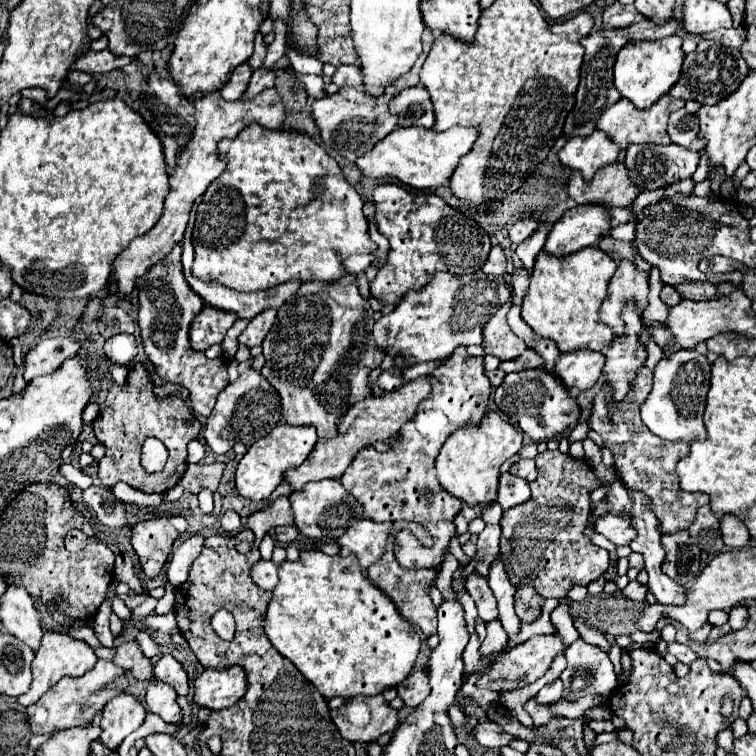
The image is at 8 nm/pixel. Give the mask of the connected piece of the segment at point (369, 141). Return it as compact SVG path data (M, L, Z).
M343 87L331 97L315 99L313 121L327 149L333 149L349 161L355 161L355 157L361 157L363 153L371 151L373 145L387 137L397 125L397 117L391 115L387 109L391 97L391 93L383 93L381 97L369 97L363 91L357 91L355 87Z

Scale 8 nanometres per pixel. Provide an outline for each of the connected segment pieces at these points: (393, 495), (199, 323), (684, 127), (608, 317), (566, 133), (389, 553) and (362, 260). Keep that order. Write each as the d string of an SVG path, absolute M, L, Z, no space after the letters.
M463 345L455 349L447 361L433 369L429 381L431 397L421 401L415 417L399 429L399 437L391 443L391 451L359 451L355 461L343 473L341 483L363 505L363 519L389 523L405 519L429 529L433 549L437 549L437 557L429 557L429 569L439 573L443 553L449 551L449 541L455 535L453 517L459 513L463 503L439 485L435 457L453 431L479 425L489 409L491 383L483 373L483 357L471 357Z
M203 307L189 329L189 341L195 351L205 351L207 347L221 343L227 329L237 321L233 313L223 313L213 307Z
M679 109L669 115L667 133L671 137L671 143L677 143L685 149L701 151L705 147L705 140L697 139L697 131L699 131L699 121L691 117L687 109Z
M621 259L617 265L615 275L609 281L607 297L599 309L599 317L605 325L613 329L615 335L623 333L623 321L621 321L621 307L625 305L625 299L635 299L637 307L643 311L647 307L647 295L649 295L649 277L645 271L639 271L633 261Z
M671 19L665 25L655 25L649 21L641 21L635 25L629 25L627 29L609 29L609 31L593 31L591 35L587 35L581 45L585 47L585 59L583 59L583 67L581 67L581 83L577 89L577 103L571 109L571 113L567 115L565 127L563 127L563 137L589 137L595 129L597 119L603 115L603 111L607 107L611 107L613 103L617 103L621 99L619 91L613 85L613 65L615 65L615 57L619 53L619 49L629 43L631 39L641 39L641 41L655 41L655 39L663 39L669 35L677 35L681 29L681 23Z
M387 543L385 555L367 569L367 577L371 579L373 585L377 585L387 597L391 597L391 601L397 605L399 613L411 623L415 625L423 635L433 635L437 633L437 619L433 619L433 603L427 595L427 587L435 581L435 573L427 571L427 569L403 569L395 555L393 555L393 543Z
M353 255L353 257L349 257L349 259L345 261L345 269L347 269L349 273L361 273L361 271L365 271L373 261L375 261L373 255Z

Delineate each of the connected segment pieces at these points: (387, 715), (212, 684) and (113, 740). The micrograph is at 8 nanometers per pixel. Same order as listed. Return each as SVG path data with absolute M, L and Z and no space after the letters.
M383 695L379 697L361 697L369 707L371 707L371 723L367 727L355 727L347 721L343 707L331 711L331 719L335 721L341 737L345 737L347 741L353 743L367 743L367 741L375 741L379 735L393 731L399 723L397 723L397 711L391 709Z
M229 667L223 671L205 669L195 679L193 703L209 711L219 711L235 705L247 691L247 677L241 667Z
M121 693L113 697L103 709L101 743L107 749L117 751L121 741L129 733L133 733L143 723L143 719L145 719L145 709L133 695Z

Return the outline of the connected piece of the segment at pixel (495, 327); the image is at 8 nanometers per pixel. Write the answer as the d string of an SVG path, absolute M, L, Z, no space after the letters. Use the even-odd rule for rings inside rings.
M505 303L483 329L485 355L495 355L501 361L515 359L527 349L527 345L523 345L523 341L519 341L519 337L515 337L515 333L511 333L507 325L509 307L511 303Z

